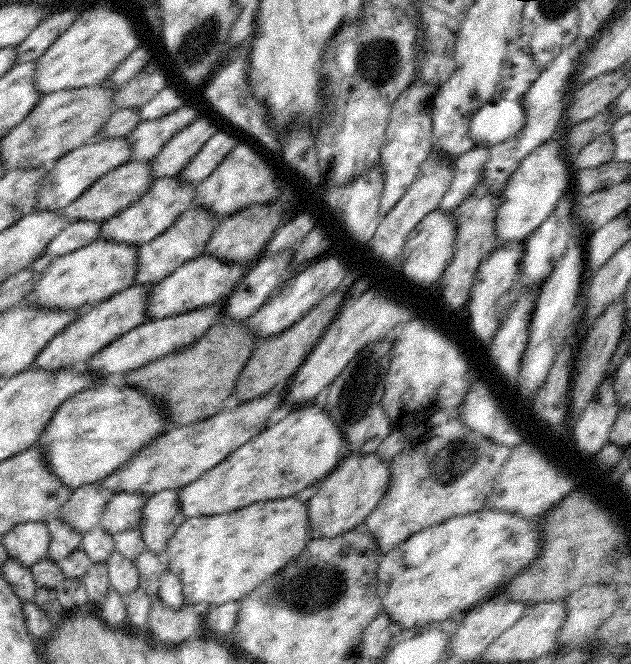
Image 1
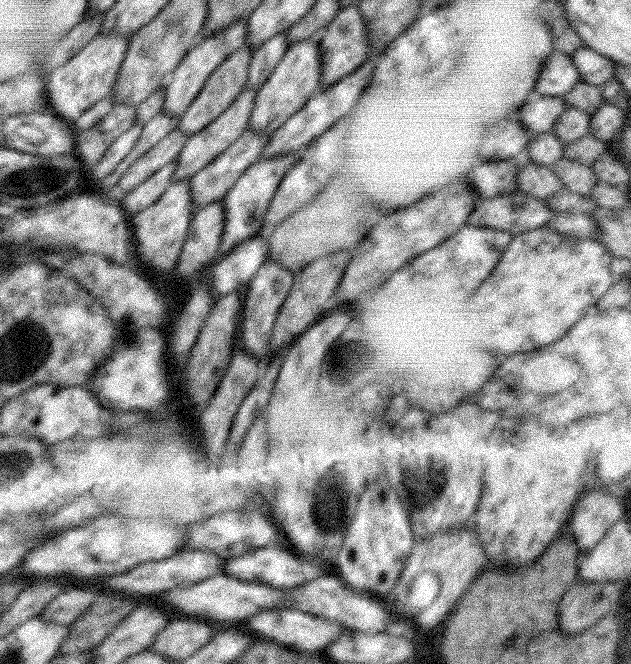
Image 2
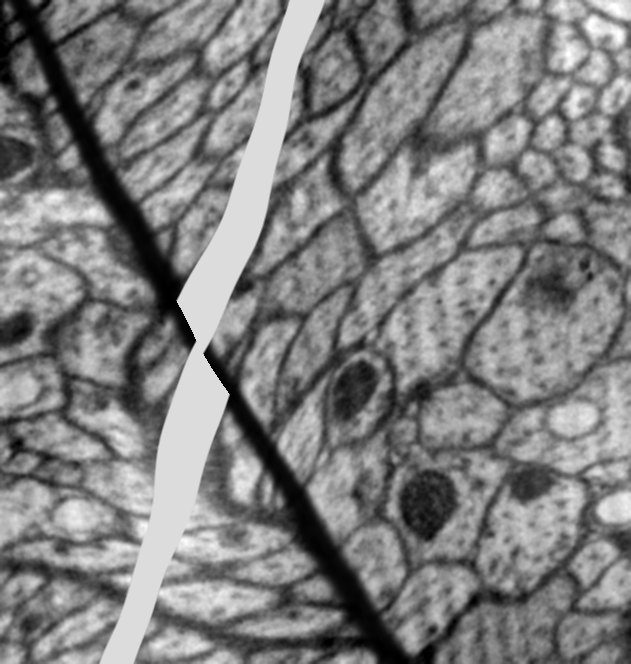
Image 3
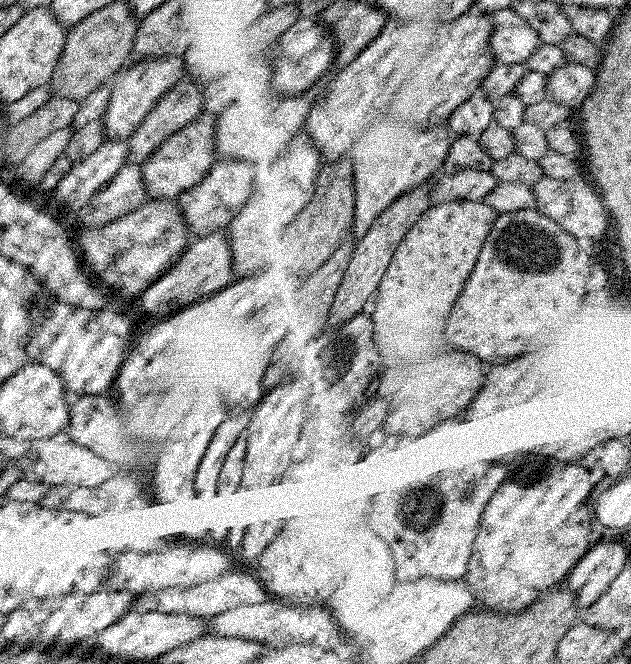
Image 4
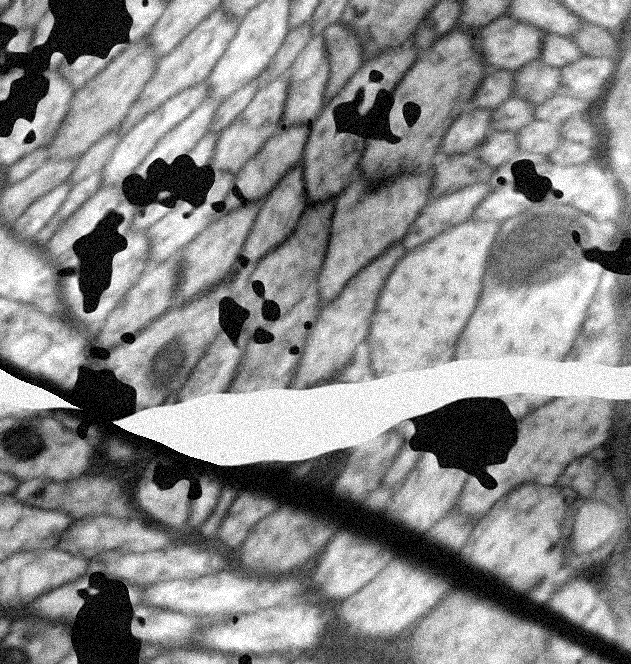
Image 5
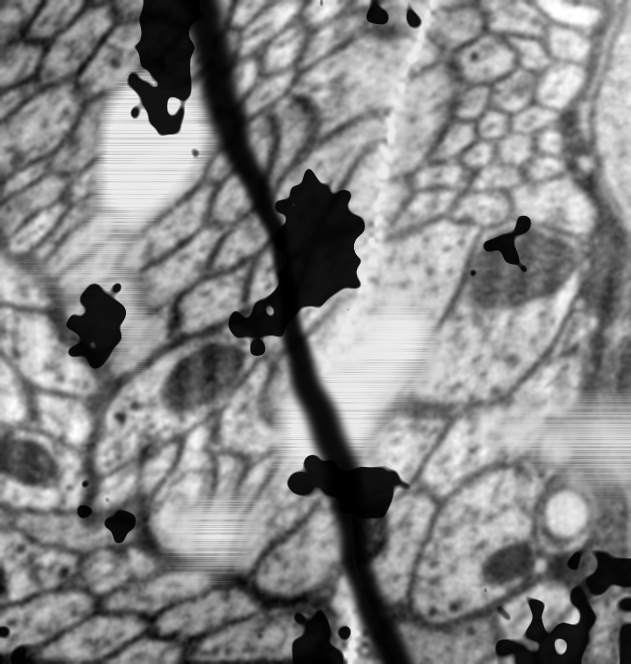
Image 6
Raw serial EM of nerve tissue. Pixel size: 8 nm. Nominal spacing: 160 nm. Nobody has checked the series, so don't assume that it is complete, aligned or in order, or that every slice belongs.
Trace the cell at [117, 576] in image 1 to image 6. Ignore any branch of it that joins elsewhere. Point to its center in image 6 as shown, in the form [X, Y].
[514, 150]

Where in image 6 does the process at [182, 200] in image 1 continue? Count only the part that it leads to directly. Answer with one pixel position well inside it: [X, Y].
[171, 231]

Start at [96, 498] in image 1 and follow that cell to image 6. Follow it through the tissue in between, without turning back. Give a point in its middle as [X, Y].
[462, 134]

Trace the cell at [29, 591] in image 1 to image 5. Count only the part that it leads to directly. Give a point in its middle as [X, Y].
[536, 8]

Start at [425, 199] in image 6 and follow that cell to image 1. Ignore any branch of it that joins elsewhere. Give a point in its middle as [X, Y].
[162, 518]

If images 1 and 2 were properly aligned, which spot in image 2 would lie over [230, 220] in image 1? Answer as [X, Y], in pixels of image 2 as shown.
[211, 204]

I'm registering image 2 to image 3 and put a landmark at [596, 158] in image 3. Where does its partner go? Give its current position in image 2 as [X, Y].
[577, 170]

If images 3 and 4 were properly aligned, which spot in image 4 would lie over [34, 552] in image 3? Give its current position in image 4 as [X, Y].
[58, 614]

